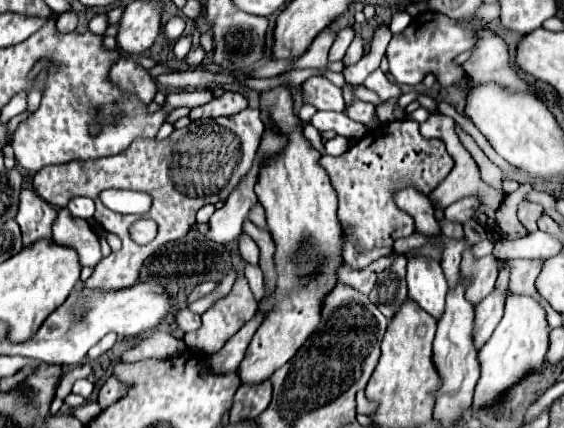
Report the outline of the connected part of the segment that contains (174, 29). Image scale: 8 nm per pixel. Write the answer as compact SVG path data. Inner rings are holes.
M171 18L171 20L163 26L163 36L173 42L173 40L177 40L177 38L183 34L183 30L185 30L185 22L183 22L181 18Z

